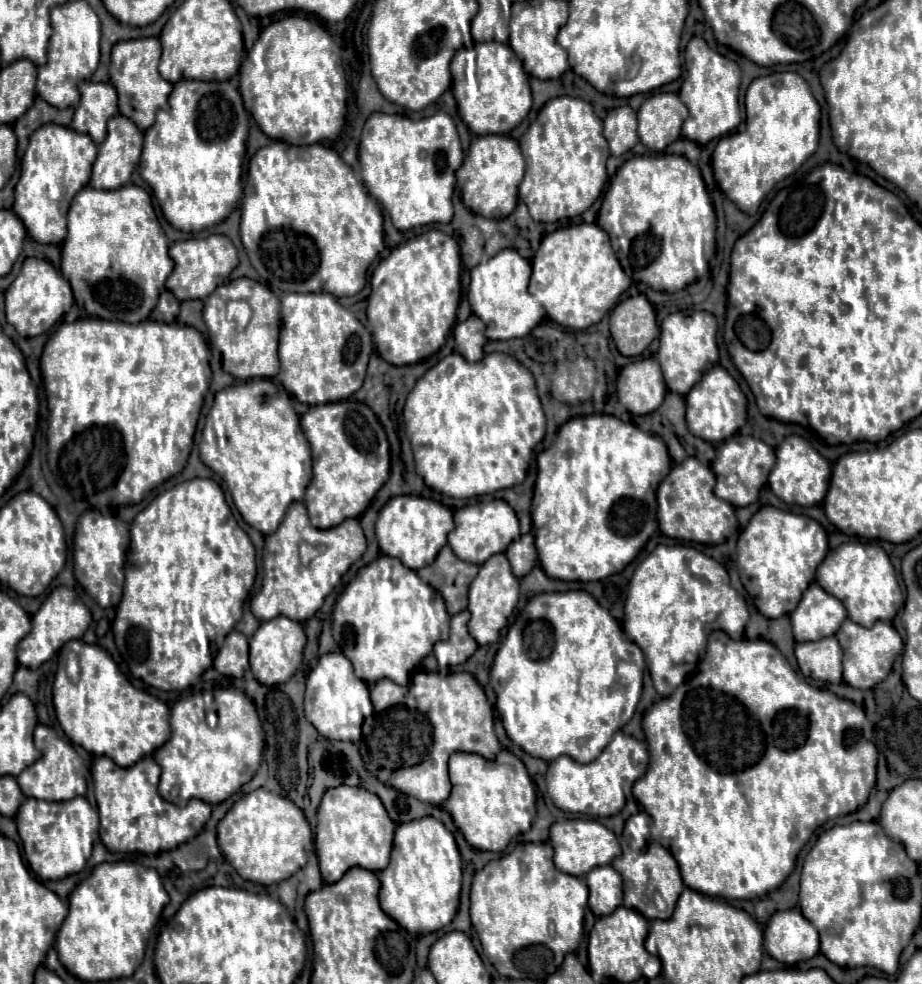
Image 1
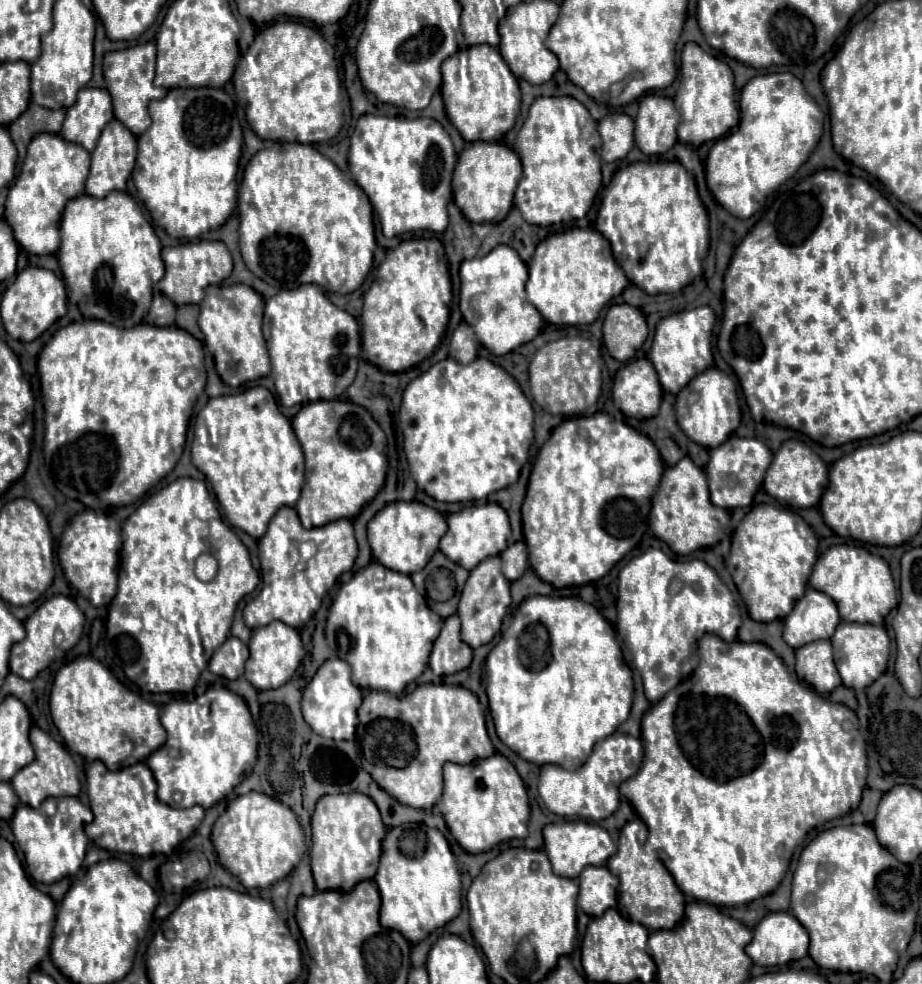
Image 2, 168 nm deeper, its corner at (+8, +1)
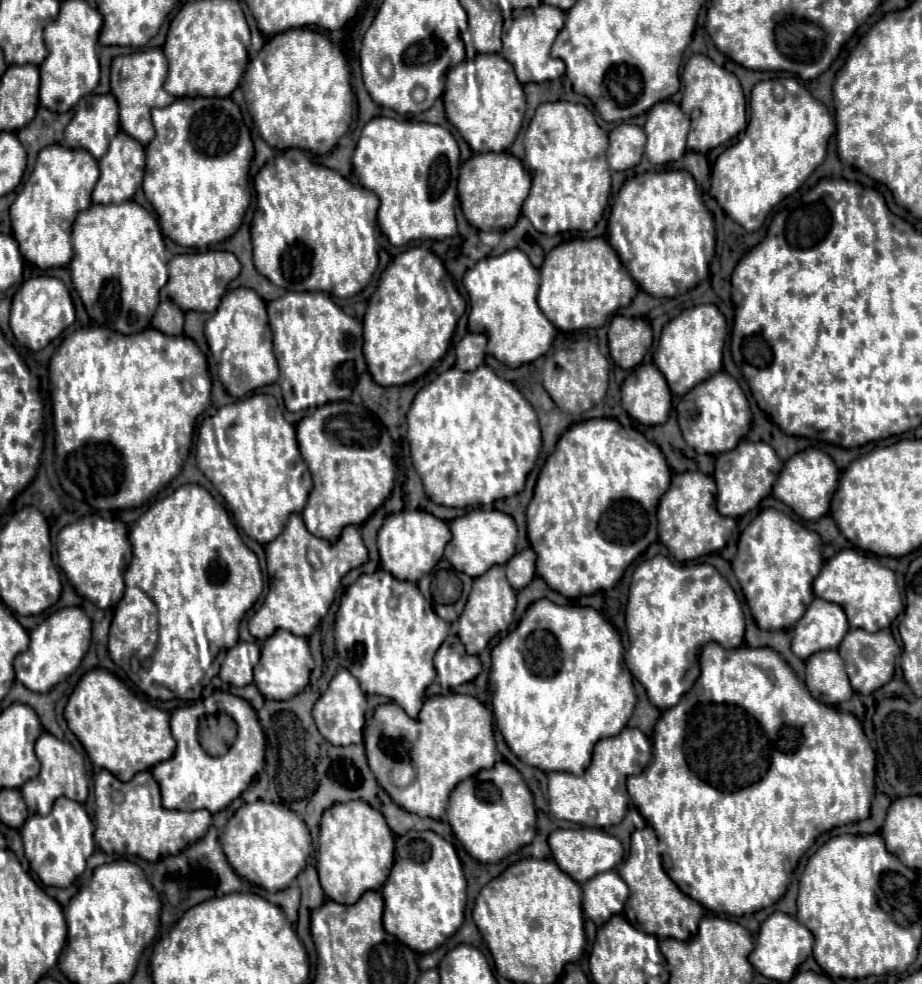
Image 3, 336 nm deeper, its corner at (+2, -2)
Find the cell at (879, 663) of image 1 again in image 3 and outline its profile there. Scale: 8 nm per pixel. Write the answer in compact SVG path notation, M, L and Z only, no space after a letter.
M850 629L846 633L842 645L838 647L838 653L844 659L844 665L846 665L854 691L862 693L862 695L870 695L870 693L874 693L874 689L880 689L882 685L886 685L892 679L894 667L896 667L896 657L900 655L900 647L894 641L890 631L868 633L864 629Z

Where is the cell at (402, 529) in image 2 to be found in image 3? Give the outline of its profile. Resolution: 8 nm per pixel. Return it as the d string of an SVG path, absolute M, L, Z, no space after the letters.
M404 509L400 513L392 513L386 517L382 529L378 531L378 551L380 565L400 581L416 583L426 573L434 569L434 565L442 559L444 547L450 541L450 527L446 521L434 517L428 511L410 511Z

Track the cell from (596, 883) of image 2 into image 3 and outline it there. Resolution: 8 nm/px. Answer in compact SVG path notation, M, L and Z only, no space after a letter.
M616 871L594 875L582 885L582 891L582 909L598 927L604 925L612 915L622 913L624 903L630 895L628 885Z

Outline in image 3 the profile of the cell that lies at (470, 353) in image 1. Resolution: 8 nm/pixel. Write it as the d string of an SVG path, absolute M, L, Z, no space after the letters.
M468 333L456 345L456 367L462 371L474 371L484 363L486 355L486 335Z

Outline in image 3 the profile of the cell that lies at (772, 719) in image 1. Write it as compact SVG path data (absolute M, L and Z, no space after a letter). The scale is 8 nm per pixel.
M712 641L710 645L706 645L702 649L700 671L702 671L700 677L682 697L682 700L672 709L666 709L664 715L658 719L658 723L654 727L654 757L652 757L652 763L640 775L630 777L628 793L634 801L634 805L638 807L640 815L646 819L646 823L654 829L657 835L658 849L663 866L666 873L670 875L670 879L688 897L692 897L694 901L698 901L706 909L710 909L714 913L726 913L726 915L740 917L744 913L750 915L750 913L756 913L758 909L774 905L786 893L786 887L788 887L788 881L790 881L790 871L797 867L800 857L808 851L808 847L815 843L817 837L829 832L834 827L856 823L856 821L862 821L870 815L870 799L875 793L875 753L870 747L870 743L866 741L866 735L862 733L862 725L858 723L858 719L852 713L838 711L838 709L818 701L818 699L814 699L812 693L806 689L806 685L804 683L800 685L796 673L790 669L790 665L770 647L752 649L752 647L744 645L744 647L738 647L738 649L722 649L722 645Z

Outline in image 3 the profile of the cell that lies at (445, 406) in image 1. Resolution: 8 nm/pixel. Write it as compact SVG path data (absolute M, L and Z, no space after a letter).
M480 365L474 371L460 371L458 367L444 371L416 393L416 403L412 401L406 421L414 469L422 479L426 495L444 507L490 505L496 499L520 493L542 445L536 411L514 383L500 377L490 365Z

